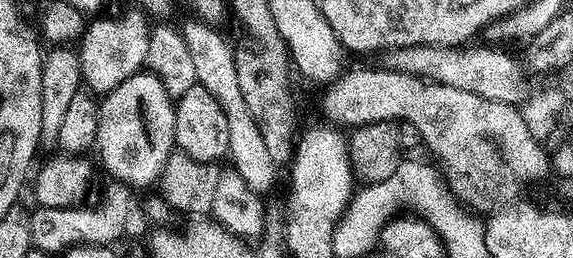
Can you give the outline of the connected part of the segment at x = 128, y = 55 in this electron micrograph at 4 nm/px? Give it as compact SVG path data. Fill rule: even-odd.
M123 16L120 20L95 18L84 27L77 51L86 91L92 94L112 92L125 78L137 75L144 67L152 29L147 26L148 21L139 16Z

